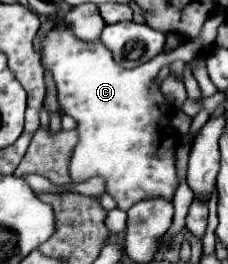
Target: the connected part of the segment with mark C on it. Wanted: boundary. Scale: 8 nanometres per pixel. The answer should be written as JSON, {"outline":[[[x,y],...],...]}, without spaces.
{"outline":[[[63,24],[51,28],[49,34],[47,34],[45,40],[43,40],[43,66],[45,66],[47,70],[53,72],[53,80],[55,80],[55,86],[57,86],[57,98],[59,98],[61,112],[63,112],[63,114],[69,114],[69,116],[73,116],[73,118],[77,120],[79,144],[77,144],[75,150],[73,150],[73,158],[71,158],[71,166],[69,166],[71,178],[73,178],[73,182],[83,182],[83,180],[93,178],[93,176],[103,176],[103,178],[107,180],[107,192],[117,200],[117,208],[121,208],[121,210],[129,210],[135,202],[139,202],[139,200],[143,200],[143,198],[155,198],[155,196],[161,196],[161,198],[169,198],[169,200],[171,200],[171,198],[173,198],[173,192],[175,192],[175,188],[177,188],[177,174],[175,174],[175,148],[179,146],[181,136],[179,136],[179,132],[173,130],[173,126],[171,126],[173,108],[169,108],[169,104],[165,104],[163,94],[161,94],[159,88],[153,84],[155,78],[157,78],[157,72],[159,72],[165,64],[171,64],[171,62],[177,60],[177,58],[181,58],[181,60],[191,60],[191,58],[193,58],[193,50],[175,50],[175,52],[169,52],[169,54],[161,52],[161,54],[155,56],[153,60],[149,60],[149,62],[145,62],[145,64],[141,64],[141,66],[137,66],[137,68],[133,68],[133,70],[127,70],[127,68],[121,68],[121,66],[117,66],[117,64],[113,62],[111,52],[109,52],[101,42],[83,42],[83,40],[75,38],[73,32],[67,30]]]}

